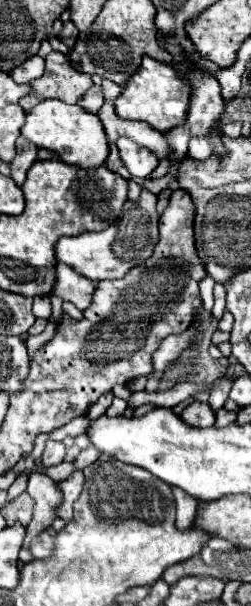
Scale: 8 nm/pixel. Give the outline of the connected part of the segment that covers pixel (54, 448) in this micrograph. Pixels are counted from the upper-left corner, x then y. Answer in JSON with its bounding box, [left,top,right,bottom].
[41,442,65,466]

